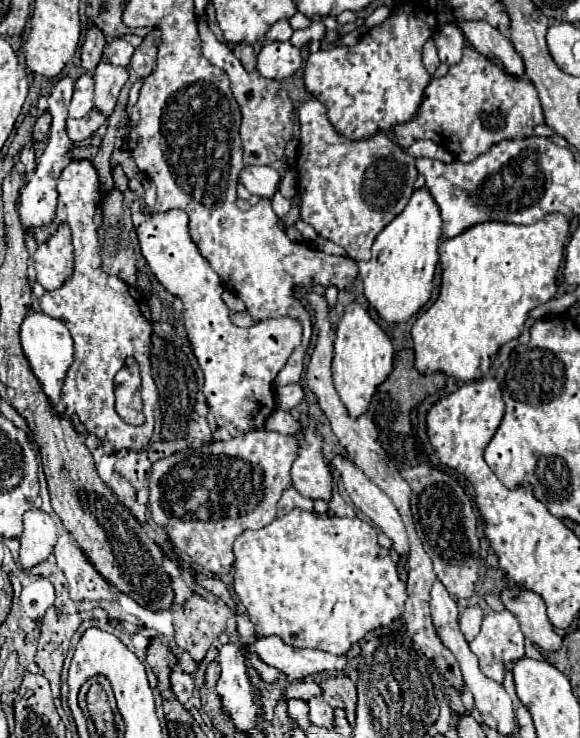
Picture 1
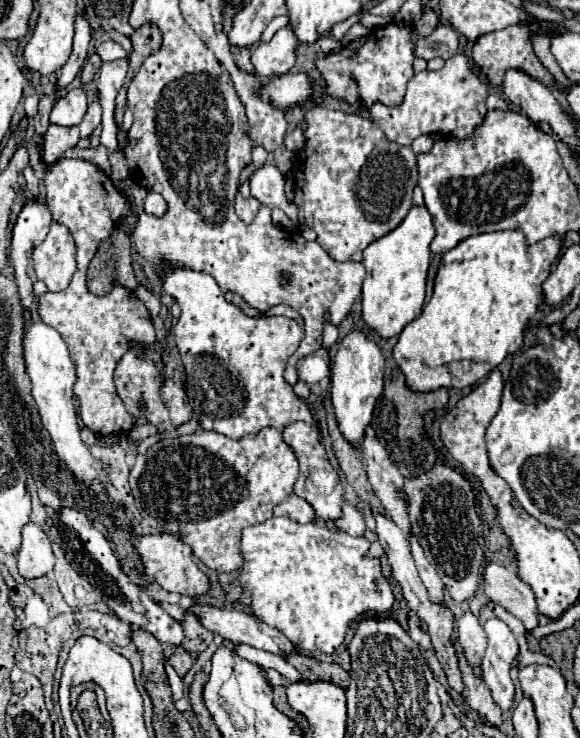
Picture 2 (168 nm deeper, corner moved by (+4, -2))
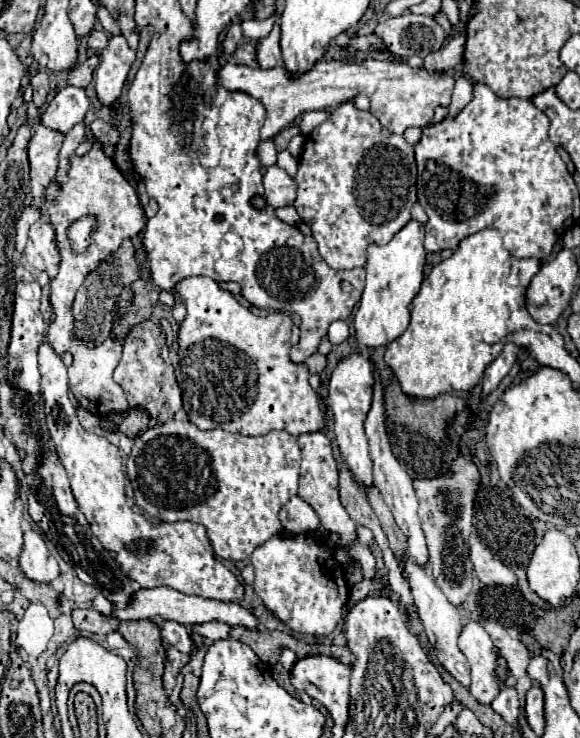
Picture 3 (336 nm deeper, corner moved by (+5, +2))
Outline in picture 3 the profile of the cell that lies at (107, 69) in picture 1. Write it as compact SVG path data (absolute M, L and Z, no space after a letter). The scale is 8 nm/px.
M78 122L68 134L66 134L66 140L64 140L64 146L60 150L60 168L58 168L58 184L64 184L64 176L66 176L66 170L68 170L68 156L78 148L80 142L84 142L84 130L86 130L86 124L84 122Z

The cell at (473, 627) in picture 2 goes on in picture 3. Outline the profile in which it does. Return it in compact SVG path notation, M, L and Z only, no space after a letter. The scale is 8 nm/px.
M470 620L462 632L460 632L460 640L458 640L460 652L466 656L468 664L470 664L470 694L480 702L480 704L490 704L496 694L500 692L500 688L504 686L514 686L516 680L512 678L512 674L506 676L504 682L500 682L494 674L494 642L488 636L488 632L482 628L480 622Z

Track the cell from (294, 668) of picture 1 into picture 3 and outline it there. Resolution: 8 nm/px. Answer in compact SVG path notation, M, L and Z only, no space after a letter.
M142 588L136 592L132 598L132 604L128 608L116 608L114 606L114 616L116 620L154 620L154 618L164 618L164 620L174 620L184 626L192 624L206 624L206 622L224 622L228 626L242 626L248 630L258 630L260 620L252 614L252 610L236 604L236 602L220 602L220 600L208 600L202 596L192 596L192 594L182 594L172 588Z

